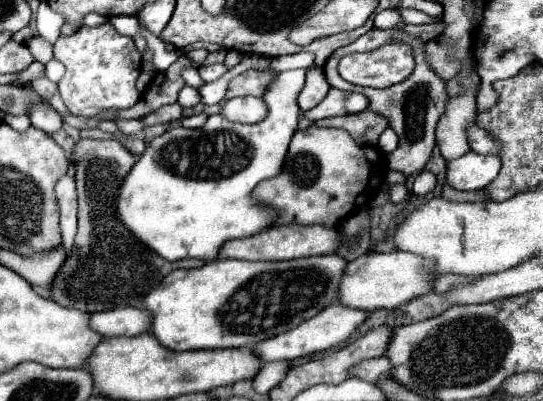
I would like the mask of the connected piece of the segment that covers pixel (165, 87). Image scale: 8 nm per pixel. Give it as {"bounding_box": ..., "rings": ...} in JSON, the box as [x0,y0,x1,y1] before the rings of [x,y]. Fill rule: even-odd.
{"bounding_box":[103,55,191,121],"rings":[[[183,55],[167,71],[161,71],[151,79],[151,83],[143,91],[141,99],[131,109],[125,109],[123,113],[103,113],[103,119],[111,119],[111,121],[115,121],[115,119],[143,119],[149,113],[161,109],[163,105],[175,103],[179,89],[185,85],[179,71],[187,65],[191,65],[191,61]]]}

